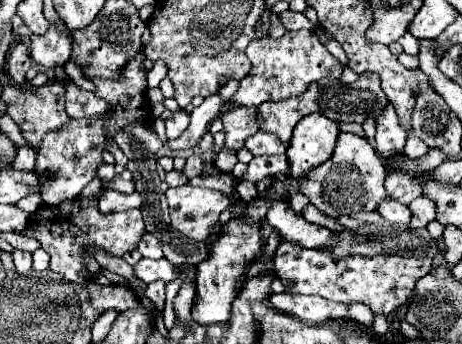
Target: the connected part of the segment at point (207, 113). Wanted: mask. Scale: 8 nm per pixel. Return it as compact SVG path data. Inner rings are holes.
M217 93L211 95L211 97L207 97L199 107L193 109L191 123L185 129L185 133L179 139L175 139L175 141L167 141L167 147L173 149L173 151L197 147L197 143L201 141L201 137L209 129L211 121L219 115L219 107L221 107L221 97Z

